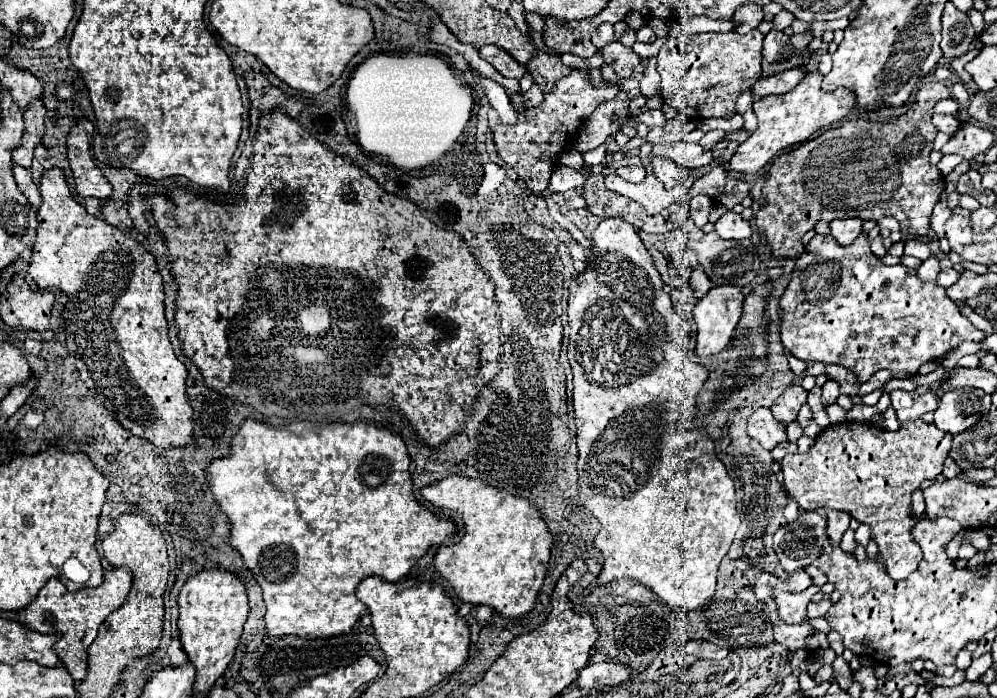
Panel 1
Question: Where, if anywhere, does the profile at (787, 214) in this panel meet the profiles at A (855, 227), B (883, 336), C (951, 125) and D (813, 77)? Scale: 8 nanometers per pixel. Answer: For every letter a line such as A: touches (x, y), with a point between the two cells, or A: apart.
A: touches (848, 218)
B: touches (800, 253)
C: touches (933, 124)
D: touches (806, 140)

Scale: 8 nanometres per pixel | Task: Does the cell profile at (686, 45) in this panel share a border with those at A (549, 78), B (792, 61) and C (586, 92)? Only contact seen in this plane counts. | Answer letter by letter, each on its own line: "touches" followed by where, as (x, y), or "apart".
A: apart
B: touches (761, 59)
C: apart

